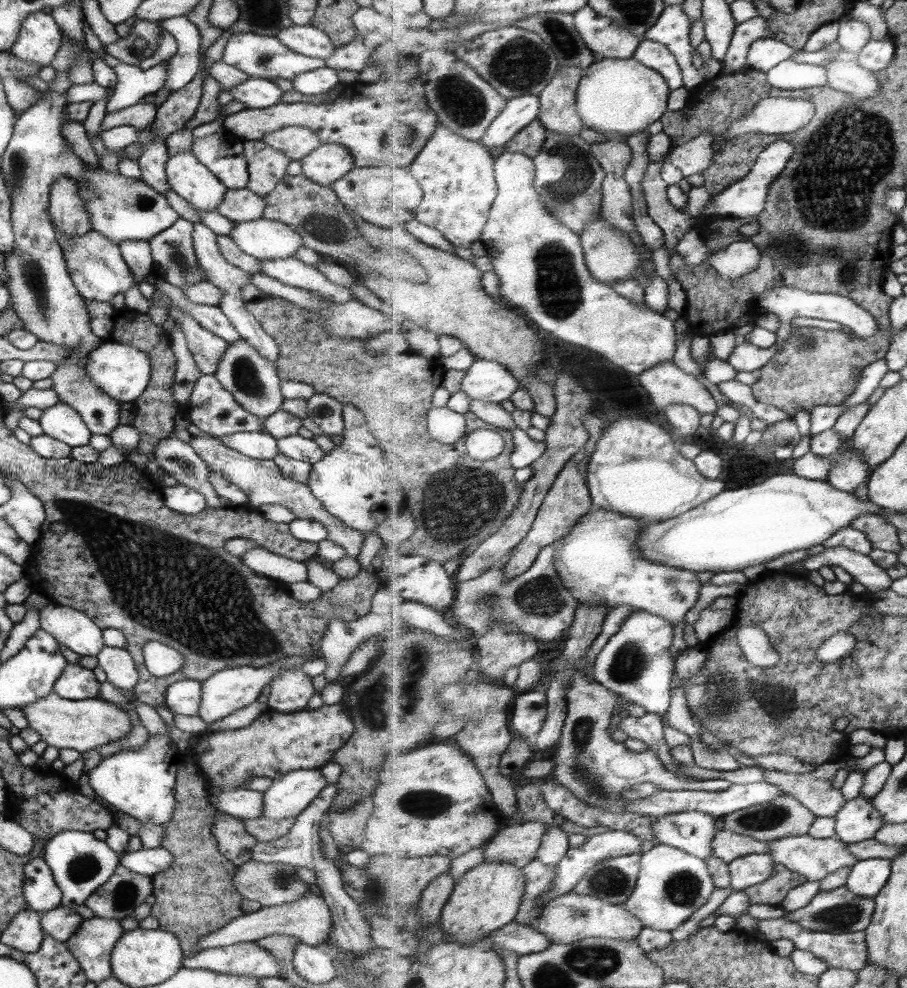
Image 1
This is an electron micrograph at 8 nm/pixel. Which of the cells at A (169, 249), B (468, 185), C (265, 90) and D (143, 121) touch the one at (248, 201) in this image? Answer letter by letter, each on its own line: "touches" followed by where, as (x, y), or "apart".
A: apart
B: apart
C: apart
D: apart

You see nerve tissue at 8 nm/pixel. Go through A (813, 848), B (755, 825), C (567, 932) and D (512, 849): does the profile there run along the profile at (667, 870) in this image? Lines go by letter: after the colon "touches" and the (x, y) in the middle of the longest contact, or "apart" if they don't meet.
A: apart
B: apart
C: touches (634, 914)
D: apart

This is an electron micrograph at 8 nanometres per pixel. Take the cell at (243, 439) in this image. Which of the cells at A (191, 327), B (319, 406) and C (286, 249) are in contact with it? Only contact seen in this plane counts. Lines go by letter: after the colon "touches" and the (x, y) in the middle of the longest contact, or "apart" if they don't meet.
A: apart
B: apart
C: apart

